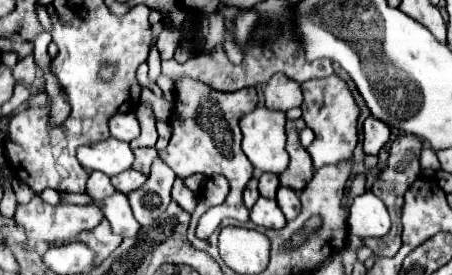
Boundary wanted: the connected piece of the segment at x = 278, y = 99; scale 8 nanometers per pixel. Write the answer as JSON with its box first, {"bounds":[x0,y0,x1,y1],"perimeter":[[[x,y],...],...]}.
{"bounds":[265,74,303,112],"perimeter":[[[275,74],[265,90],[265,106],[271,110],[281,110],[287,112],[291,108],[299,108],[303,104],[303,92],[301,86],[295,84],[295,80],[289,80],[283,74]]]}

